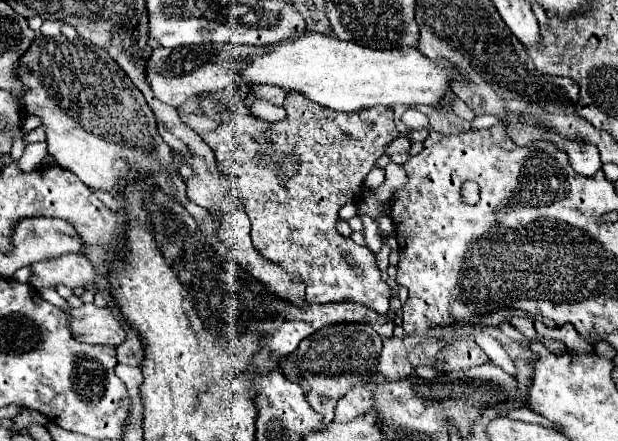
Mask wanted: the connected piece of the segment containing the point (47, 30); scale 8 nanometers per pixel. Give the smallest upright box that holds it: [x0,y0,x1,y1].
[40,20,62,38]

